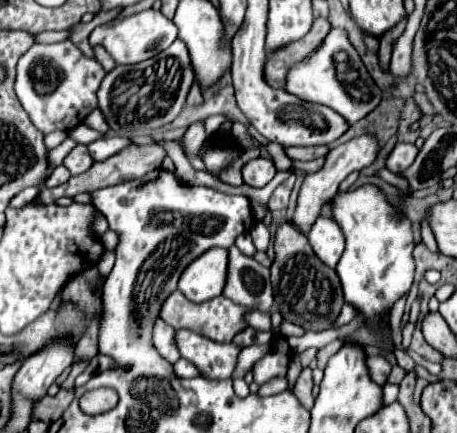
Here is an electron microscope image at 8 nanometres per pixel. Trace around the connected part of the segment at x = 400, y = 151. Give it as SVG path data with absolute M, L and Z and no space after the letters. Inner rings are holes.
M398 143L390 155L386 157L386 169L390 169L392 173L402 173L406 167L412 165L412 161L416 159L418 155L418 149L416 145L410 145L410 143Z

